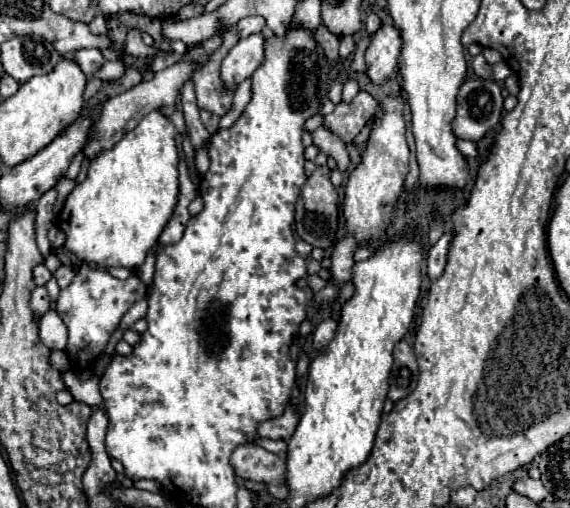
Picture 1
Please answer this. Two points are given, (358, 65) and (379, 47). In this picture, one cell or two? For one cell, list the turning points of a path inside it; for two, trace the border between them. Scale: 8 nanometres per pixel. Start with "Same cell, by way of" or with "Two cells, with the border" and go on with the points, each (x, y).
Two cells, with the border (366, 73), (367, 62), (365, 61), (365, 53), (367, 53), (367, 47), (369, 47), (369, 43), (371, 43), (370, 36)

